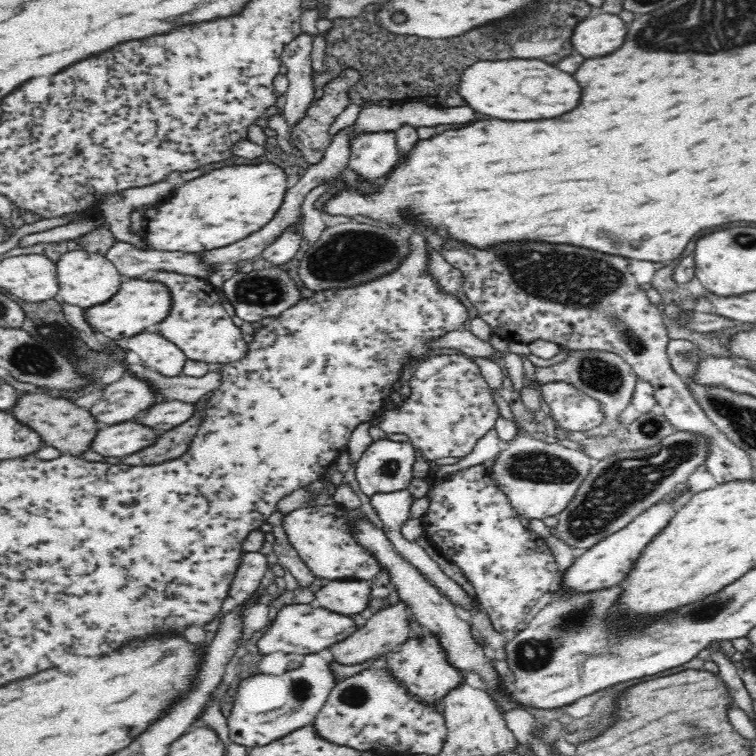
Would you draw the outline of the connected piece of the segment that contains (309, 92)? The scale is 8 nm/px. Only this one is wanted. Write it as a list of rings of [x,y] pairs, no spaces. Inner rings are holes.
[[[300,34],[290,46],[284,48],[282,54],[282,64],[288,68],[288,92],[286,96],[286,106],[282,110],[282,116],[286,118],[286,124],[296,128],[304,116],[308,114],[308,108],[312,102],[316,102],[316,86],[312,82],[312,42],[314,38],[308,34]]]

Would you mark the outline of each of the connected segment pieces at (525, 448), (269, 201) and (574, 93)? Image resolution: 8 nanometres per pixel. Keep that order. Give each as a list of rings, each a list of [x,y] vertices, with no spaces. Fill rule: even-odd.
[[[490,390],[490,396],[498,406],[500,416],[508,418],[514,426],[518,426],[516,438],[510,440],[508,444],[502,444],[504,448],[500,456],[490,464],[494,484],[502,494],[508,496],[514,512],[528,518],[530,522],[538,522],[548,516],[558,516],[574,500],[580,484],[592,470],[594,460],[588,458],[584,452],[570,450],[560,444],[546,444],[546,440],[536,440],[520,424],[516,424],[516,418],[502,396],[498,396],[494,390]]]
[[[276,164],[226,166],[202,178],[190,180],[176,188],[172,196],[146,212],[142,238],[150,250],[204,254],[204,250],[228,248],[250,234],[260,232],[274,220],[284,194],[288,190],[288,174]]]
[[[488,60],[476,62],[464,72],[464,98],[486,116],[500,120],[544,120],[562,116],[578,106],[582,90],[572,74],[566,74],[542,60]]]

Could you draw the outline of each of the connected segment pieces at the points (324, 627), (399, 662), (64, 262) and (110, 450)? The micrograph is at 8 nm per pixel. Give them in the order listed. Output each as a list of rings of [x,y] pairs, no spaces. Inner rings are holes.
[[[292,604],[292,606],[284,606],[282,610],[274,614],[274,620],[270,622],[270,626],[266,628],[266,634],[258,642],[258,650],[260,654],[266,654],[266,656],[276,652],[308,656],[344,642],[354,632],[358,632],[358,628],[350,616],[342,616],[324,608],[312,608],[310,604]]]
[[[424,634],[424,638],[414,638],[412,636],[406,644],[402,644],[400,652],[384,654],[382,662],[386,662],[386,666],[390,666],[390,670],[406,682],[412,696],[418,696],[418,698],[426,700],[434,708],[442,708],[442,698],[460,682],[462,676],[466,676],[464,672],[458,672],[456,668],[450,668],[442,648],[438,646],[438,640],[432,634]]]
[[[74,250],[74,252],[60,256],[56,264],[58,264],[58,274],[60,274],[60,294],[56,298],[62,304],[80,306],[82,310],[92,310],[96,306],[104,306],[106,302],[110,302],[122,288],[120,270],[110,262],[108,256]]]
[[[124,422],[116,426],[102,426],[92,452],[100,454],[102,458],[128,458],[138,454],[144,448],[158,444],[162,432],[156,428],[134,422]]]

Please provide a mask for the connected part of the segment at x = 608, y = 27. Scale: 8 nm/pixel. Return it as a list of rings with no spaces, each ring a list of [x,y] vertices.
[[[600,14],[594,18],[586,18],[576,26],[572,44],[586,58],[608,56],[618,50],[626,40],[628,28],[620,16]]]

